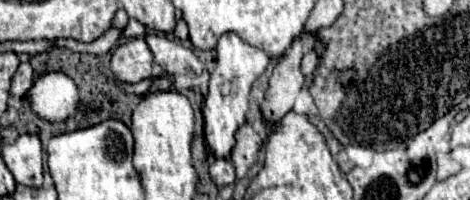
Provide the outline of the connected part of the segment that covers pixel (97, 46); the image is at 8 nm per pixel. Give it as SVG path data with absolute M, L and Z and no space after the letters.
M108 29L102 37L98 37L92 43L81 43L72 39L57 39L53 43L56 47L66 47L72 51L80 51L80 53L94 53L94 55L104 55L108 53L116 41L120 39L120 29Z

